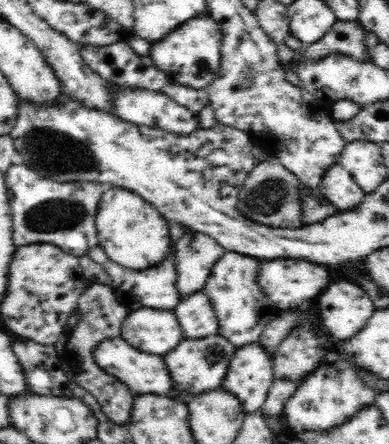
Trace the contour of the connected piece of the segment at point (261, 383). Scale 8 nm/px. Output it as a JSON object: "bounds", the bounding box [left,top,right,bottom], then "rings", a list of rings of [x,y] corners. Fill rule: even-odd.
{"bounds":[220,343,274,413],"rings":[[[259,343],[244,346],[233,353],[220,388],[234,395],[245,413],[260,412],[274,381],[272,362]]]}

